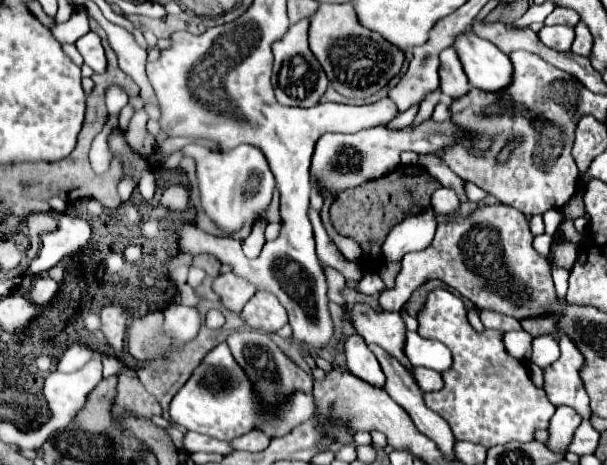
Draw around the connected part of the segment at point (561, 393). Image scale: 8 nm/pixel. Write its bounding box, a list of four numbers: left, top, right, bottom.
[545,337,591,419]

